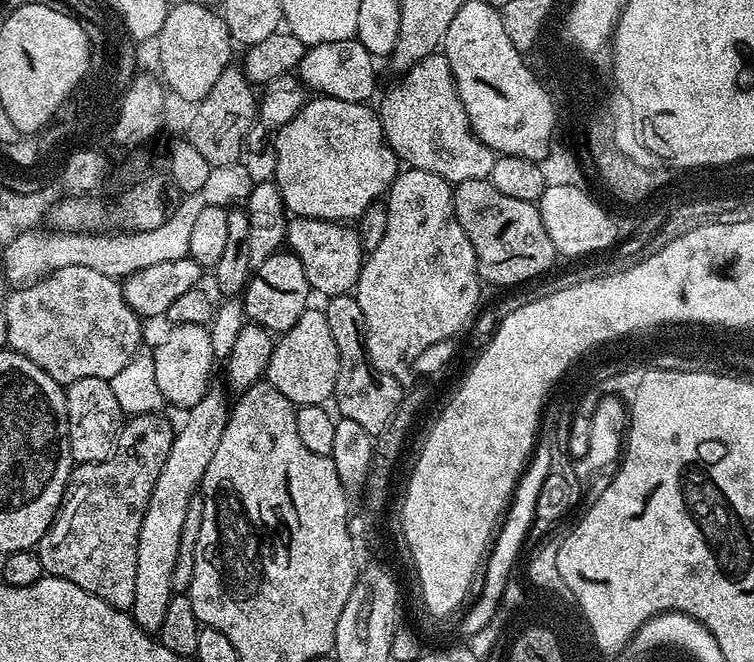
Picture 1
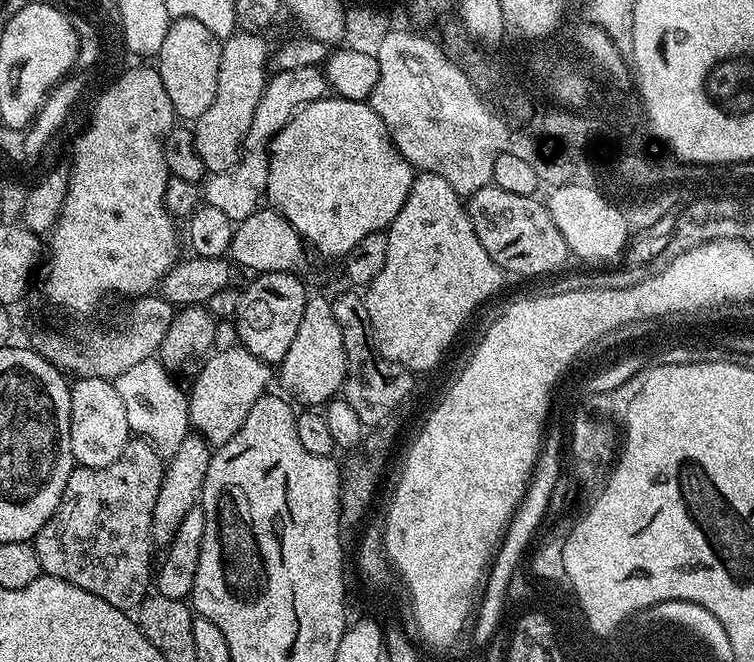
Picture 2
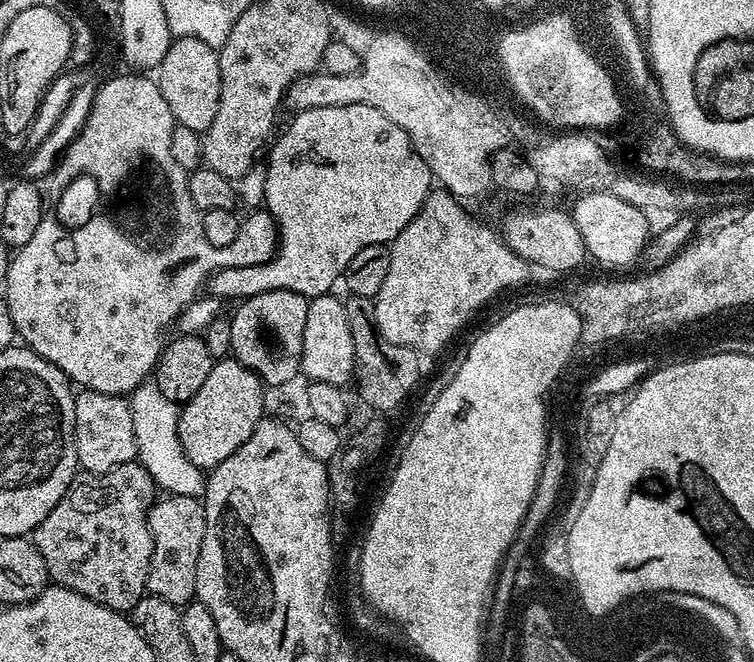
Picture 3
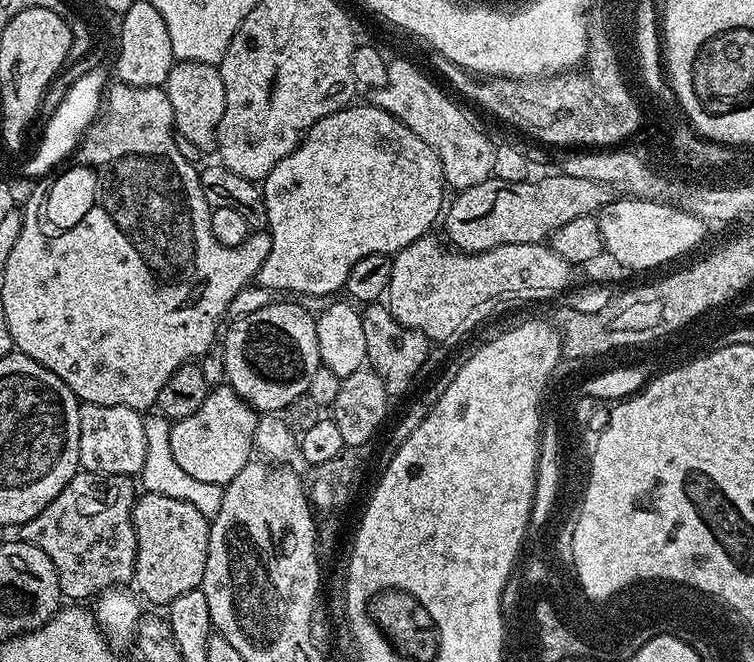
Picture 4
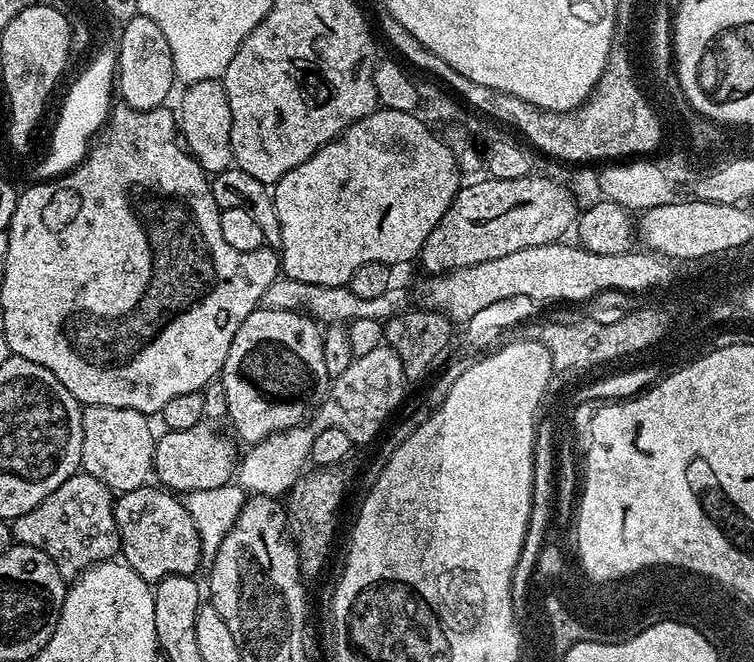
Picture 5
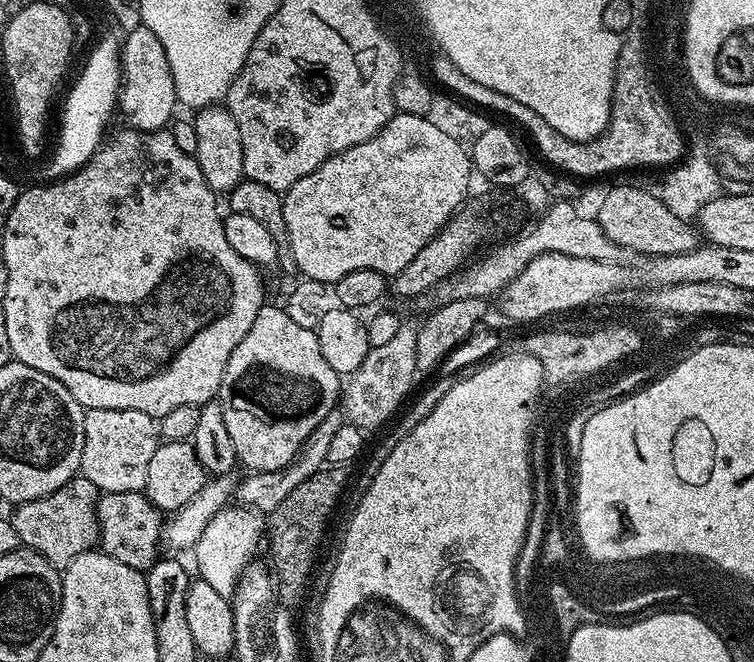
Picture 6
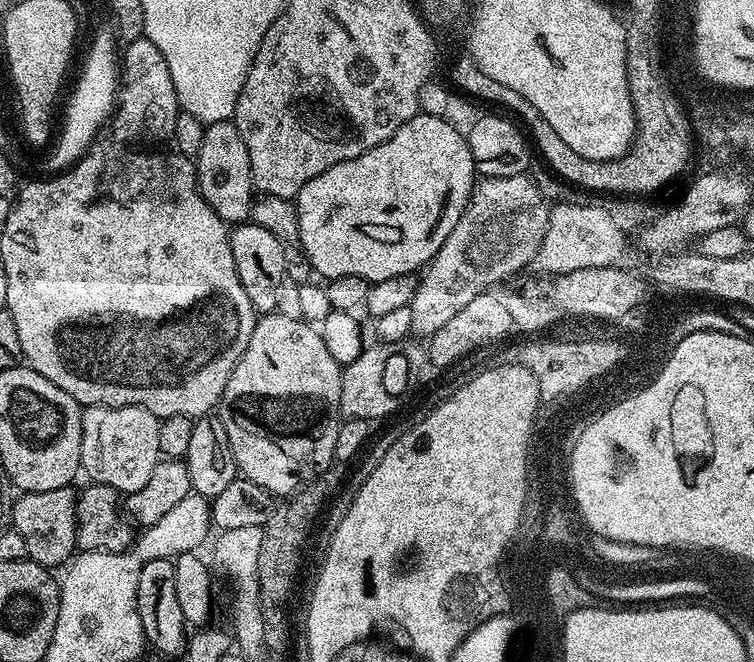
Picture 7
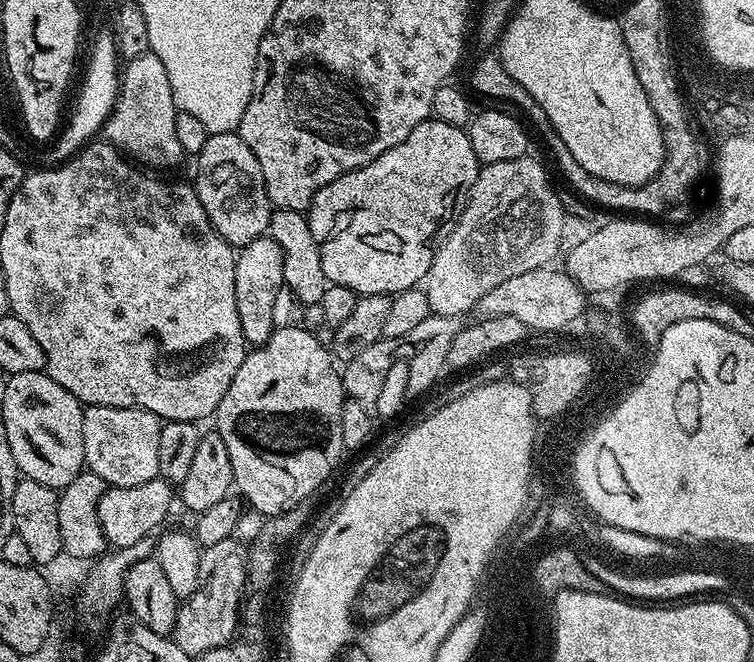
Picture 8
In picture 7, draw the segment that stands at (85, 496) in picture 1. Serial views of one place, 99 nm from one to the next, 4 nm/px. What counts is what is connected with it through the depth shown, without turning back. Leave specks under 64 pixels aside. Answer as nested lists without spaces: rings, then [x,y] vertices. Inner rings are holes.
[[[75,487],[41,492],[20,492],[12,502],[10,526],[22,534],[26,542],[28,559],[49,570],[67,565],[71,561],[76,546],[76,497]]]

